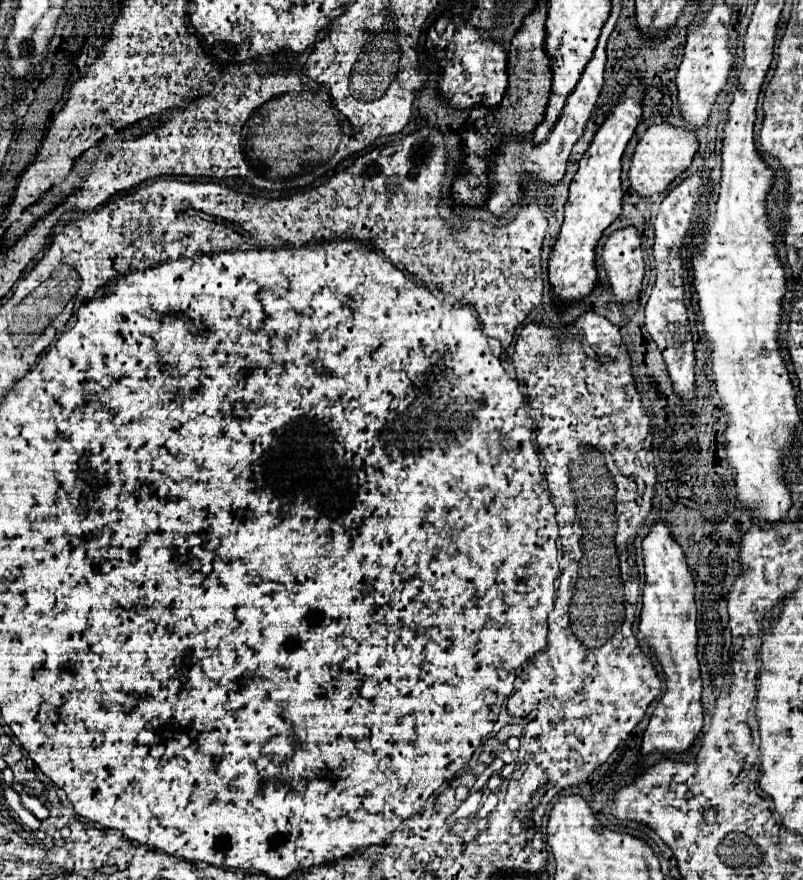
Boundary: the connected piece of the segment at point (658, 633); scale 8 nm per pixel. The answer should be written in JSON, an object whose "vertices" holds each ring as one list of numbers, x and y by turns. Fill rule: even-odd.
{"vertices":[[658,521,650,535,642,543,644,565,646,565,646,585,642,593,642,613,640,613,640,633,650,643,656,653,664,673,666,673,666,693,660,697,648,729,644,733,642,753,682,753,690,749,696,735,702,729,702,679,700,663,696,657,698,629,694,615,694,579,686,565,682,547,670,535,666,523]]}

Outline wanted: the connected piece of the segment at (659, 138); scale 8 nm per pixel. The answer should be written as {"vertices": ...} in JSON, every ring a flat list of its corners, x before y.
{"vertices":[[670,123,652,125,642,135,640,143,636,145,634,157,632,157,632,167,630,167,630,173,628,173,632,187,642,197,662,193,678,175,682,175,692,165,692,159,694,159,696,151,698,151,698,137,696,137,694,131,674,127]]}

